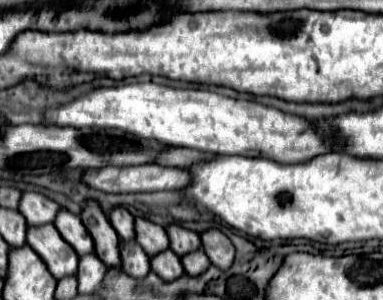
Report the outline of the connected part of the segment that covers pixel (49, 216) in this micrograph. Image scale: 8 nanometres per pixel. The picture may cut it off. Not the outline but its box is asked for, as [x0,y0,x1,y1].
[19,192,59,226]

